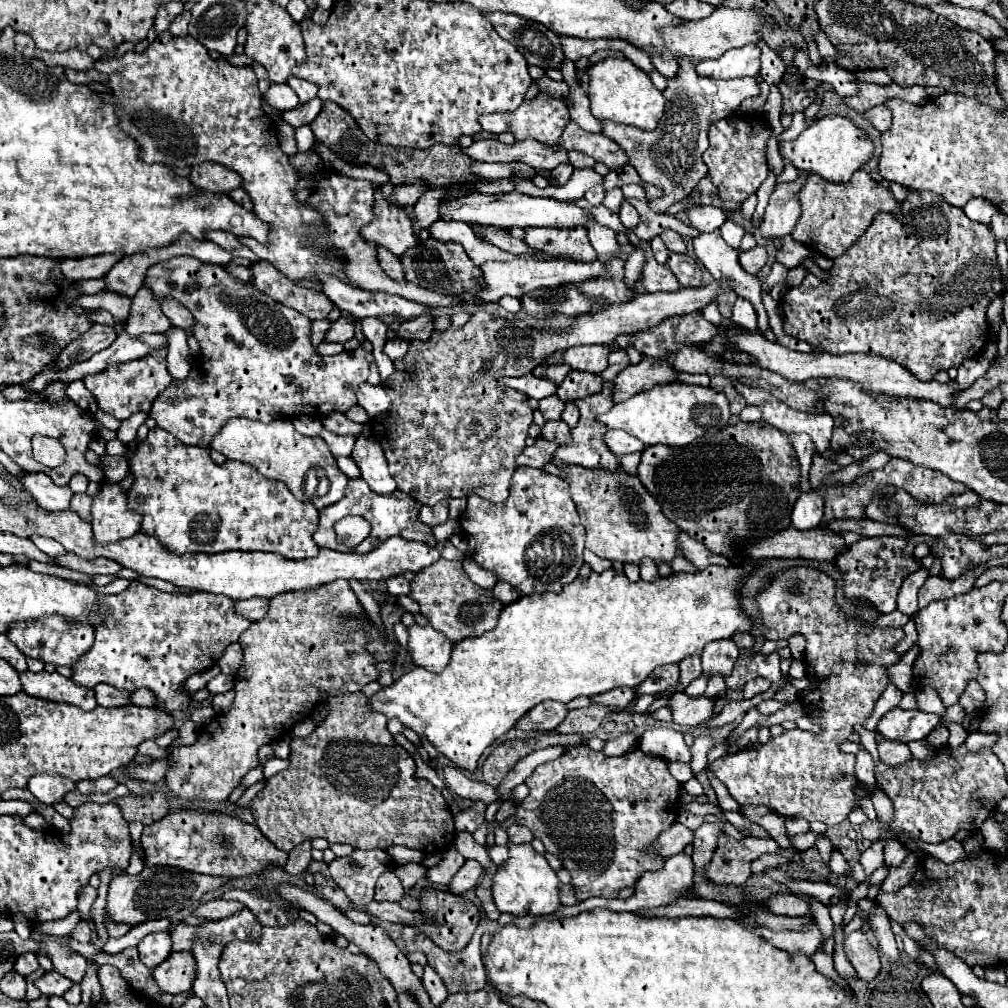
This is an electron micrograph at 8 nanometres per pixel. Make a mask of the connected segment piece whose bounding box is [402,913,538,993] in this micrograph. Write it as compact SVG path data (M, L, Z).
M502 913L496 921L486 921L486 918L481 918L471 941L466 945L466 949L458 951L458 953L446 953L444 949L440 949L438 945L434 945L432 941L428 941L426 935L418 933L412 927L402 927L402 939L404 939L408 951L422 951L428 957L428 965L440 975L440 979L444 981L448 993L468 993L468 991L480 991L480 989L486 987L486 971L484 971L484 965L482 965L481 960L481 936L484 933L496 933L496 931L500 931L506 923L516 923L520 927L530 927L536 921L538 919L534 919L534 917L512 917L510 913Z

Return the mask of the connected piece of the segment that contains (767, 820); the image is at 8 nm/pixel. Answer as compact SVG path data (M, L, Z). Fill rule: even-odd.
M768 813L766 817L756 819L756 823L762 825L762 827L778 841L780 847L784 847L784 849L788 849L788 851L792 851L792 853L798 853L798 851L788 843L788 839L786 839L786 829L784 829L784 817L782 817L782 815L778 815L778 813Z

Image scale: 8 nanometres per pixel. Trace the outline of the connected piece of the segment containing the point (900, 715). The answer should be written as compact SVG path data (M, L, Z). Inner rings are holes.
M892 709L888 711L876 731L890 741L900 741L900 743L910 743L910 741L920 741L926 739L928 733L940 723L940 717L934 713L922 713L918 709L914 711L904 711L904 709Z

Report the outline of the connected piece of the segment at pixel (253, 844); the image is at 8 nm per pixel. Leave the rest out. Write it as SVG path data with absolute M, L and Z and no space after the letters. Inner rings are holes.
M174 811L156 821L154 825L144 827L142 833L142 849L144 849L144 865L146 867L176 867L192 873L204 875L220 875L220 877L240 877L262 871L270 863L286 865L288 853L276 849L256 827L230 817L230 815L214 815L214 813L198 813L198 811Z

